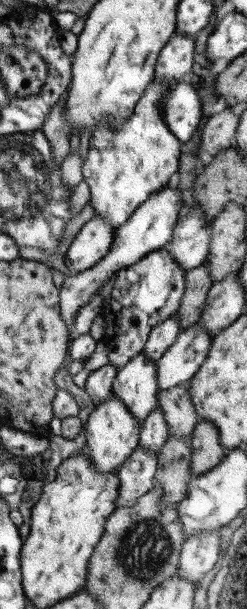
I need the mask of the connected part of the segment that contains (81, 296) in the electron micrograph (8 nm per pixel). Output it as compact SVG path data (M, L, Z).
M171 181L156 193L152 193L144 203L139 204L135 211L120 225L113 234L111 247L94 266L65 277L58 290L59 315L62 322L71 329L76 313L95 295L113 274L138 262L149 252L154 252L168 244L173 226L180 210L180 198L176 184Z

